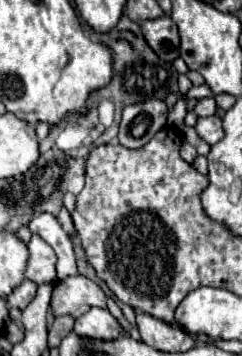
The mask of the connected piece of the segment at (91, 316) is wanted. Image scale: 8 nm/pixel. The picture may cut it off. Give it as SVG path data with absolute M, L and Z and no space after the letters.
M90 308L74 324L74 334L92 340L116 340L122 332L120 322L104 308Z

